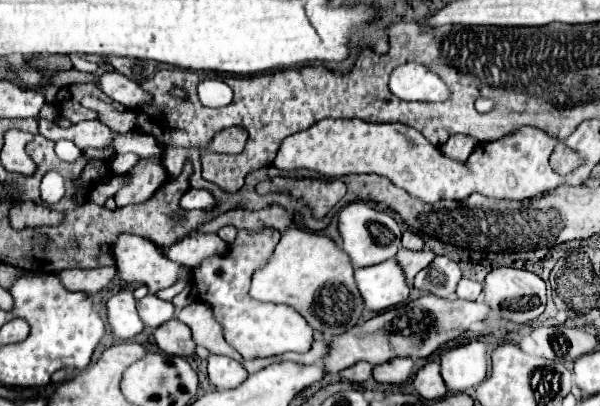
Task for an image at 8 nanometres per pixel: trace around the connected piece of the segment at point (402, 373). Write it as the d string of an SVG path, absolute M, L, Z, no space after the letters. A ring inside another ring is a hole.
M396 357L374 367L374 379L380 383L404 383L412 375L414 361L410 357Z

